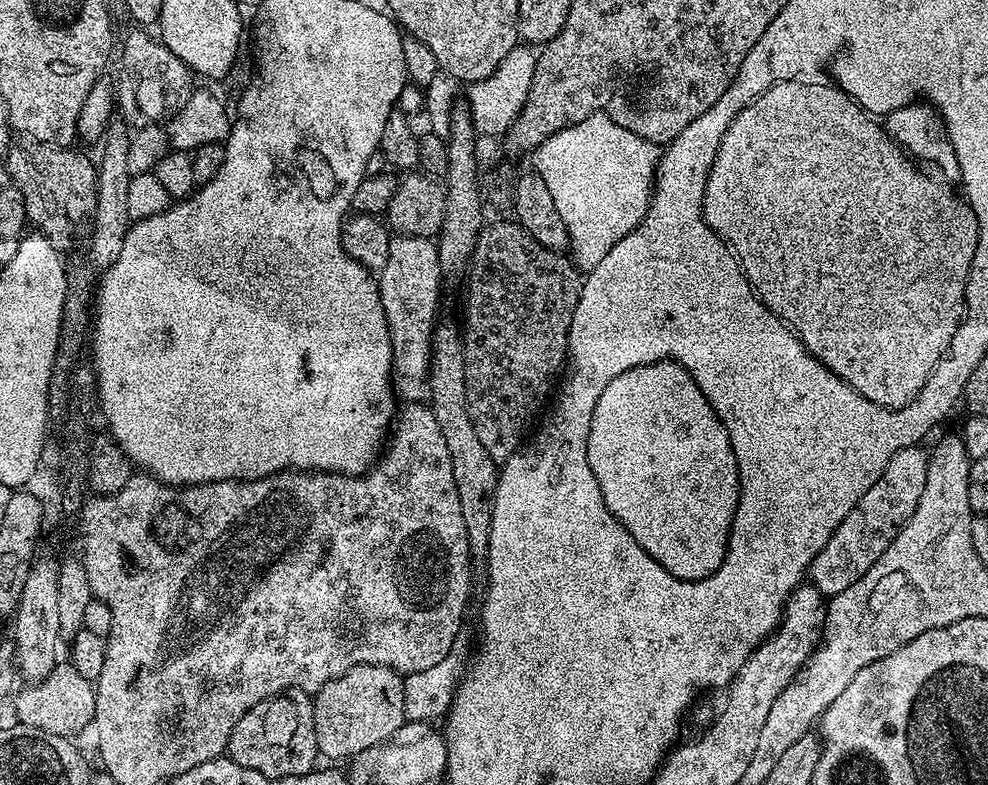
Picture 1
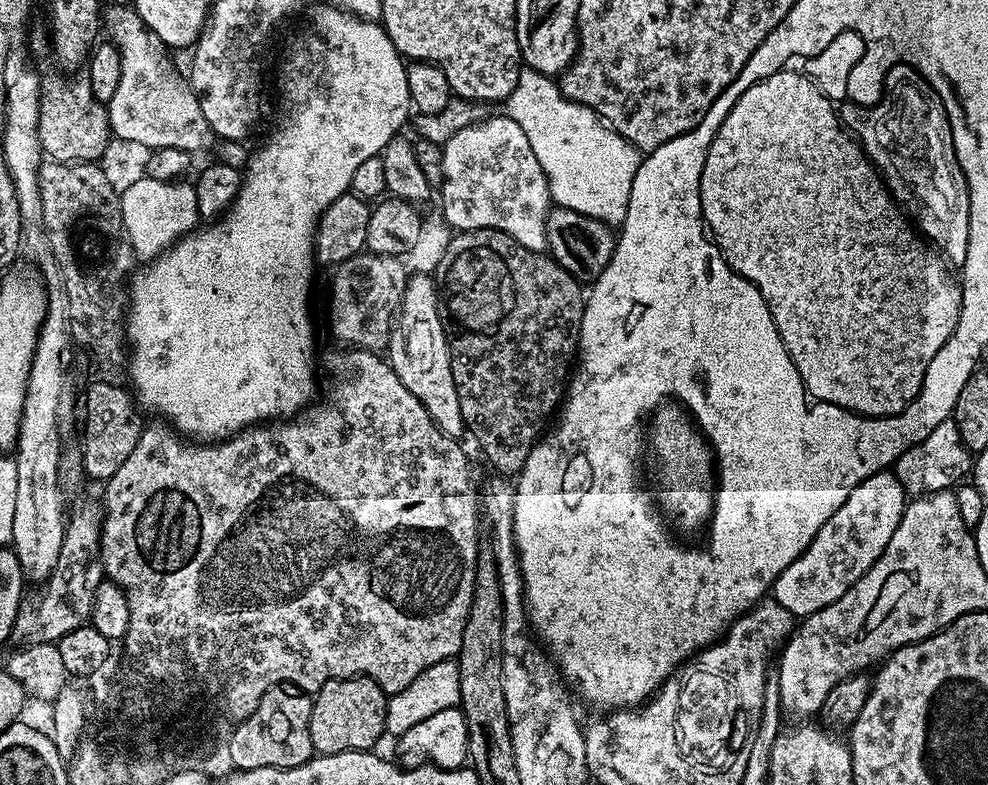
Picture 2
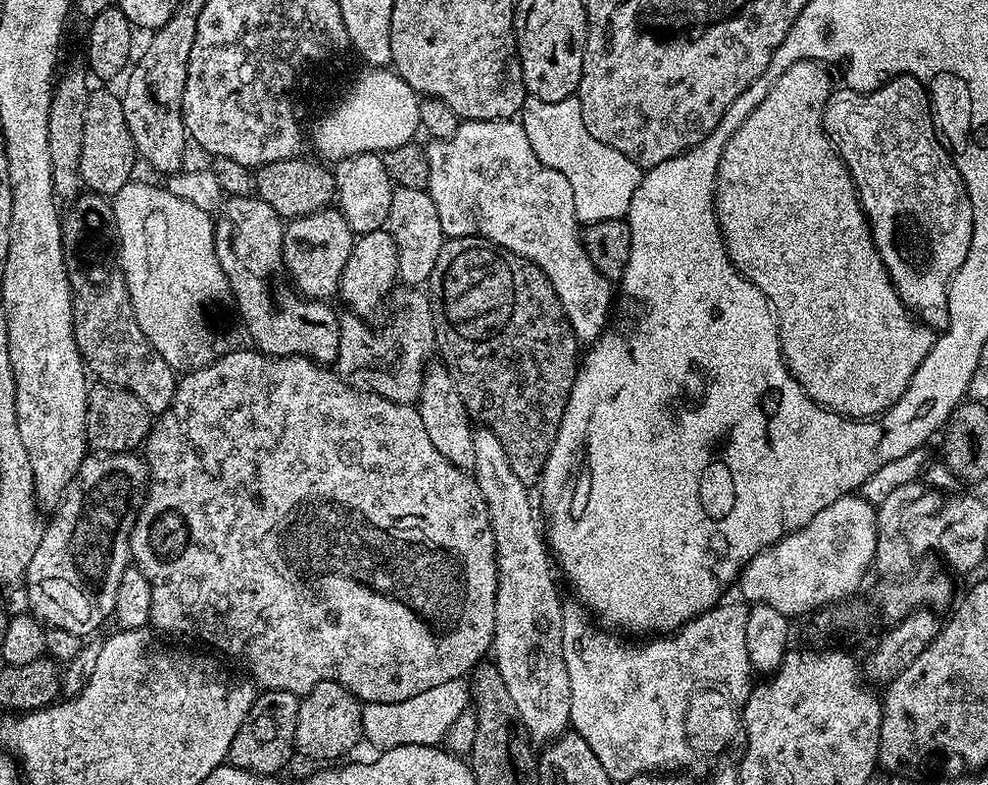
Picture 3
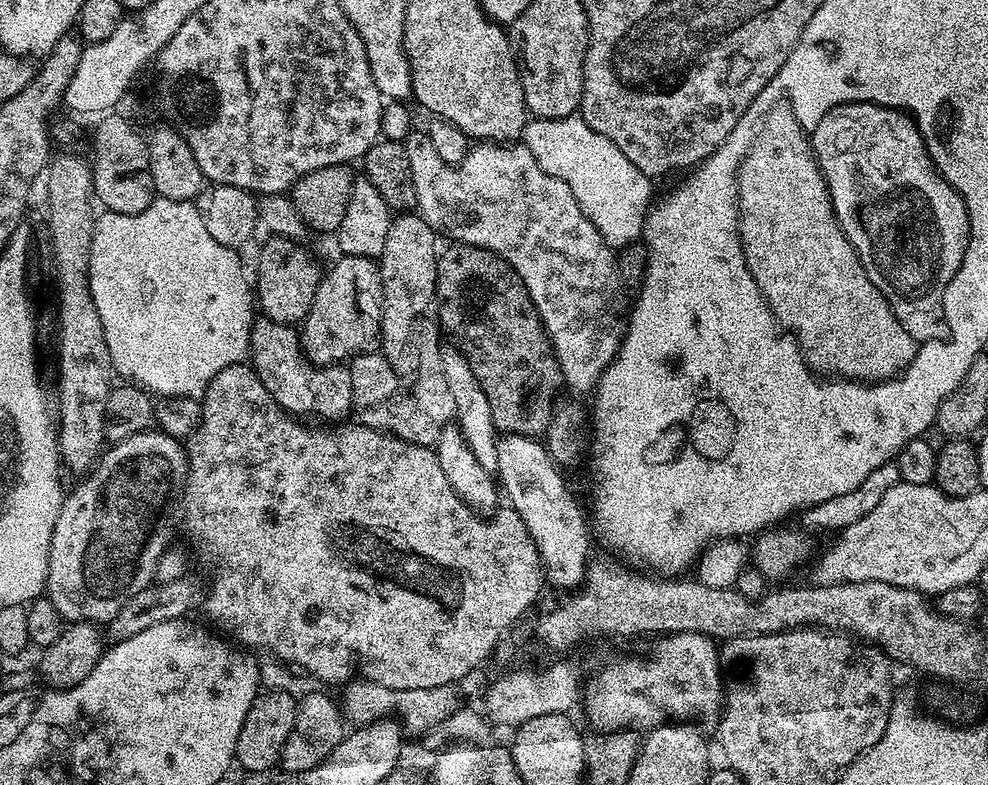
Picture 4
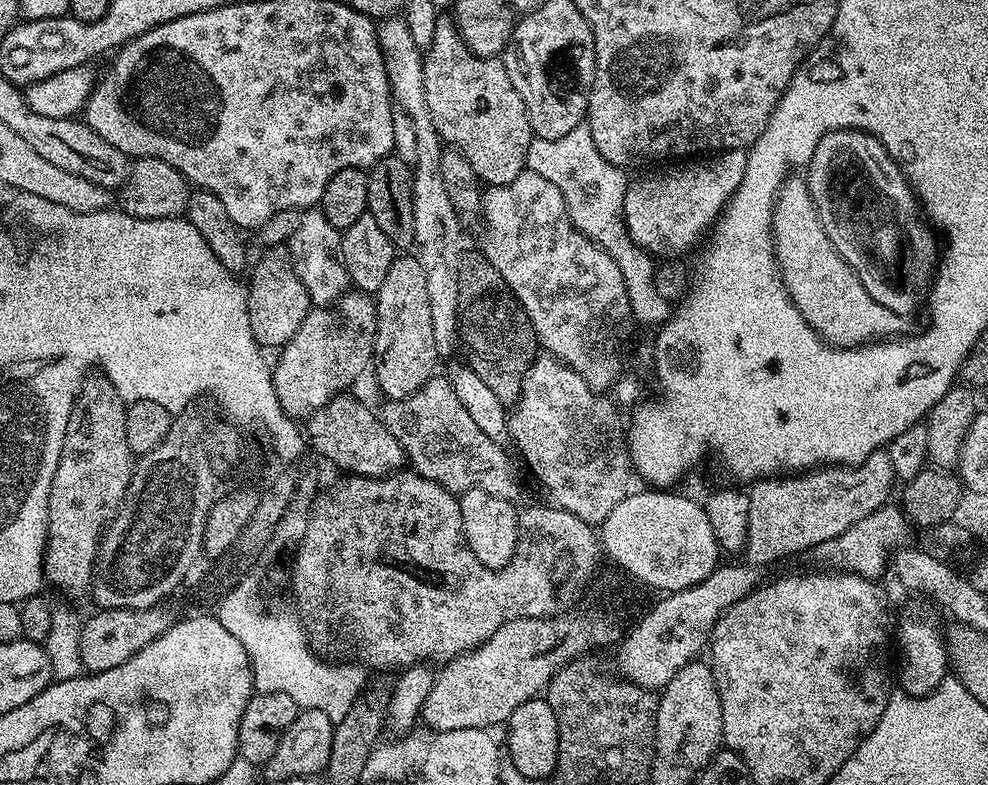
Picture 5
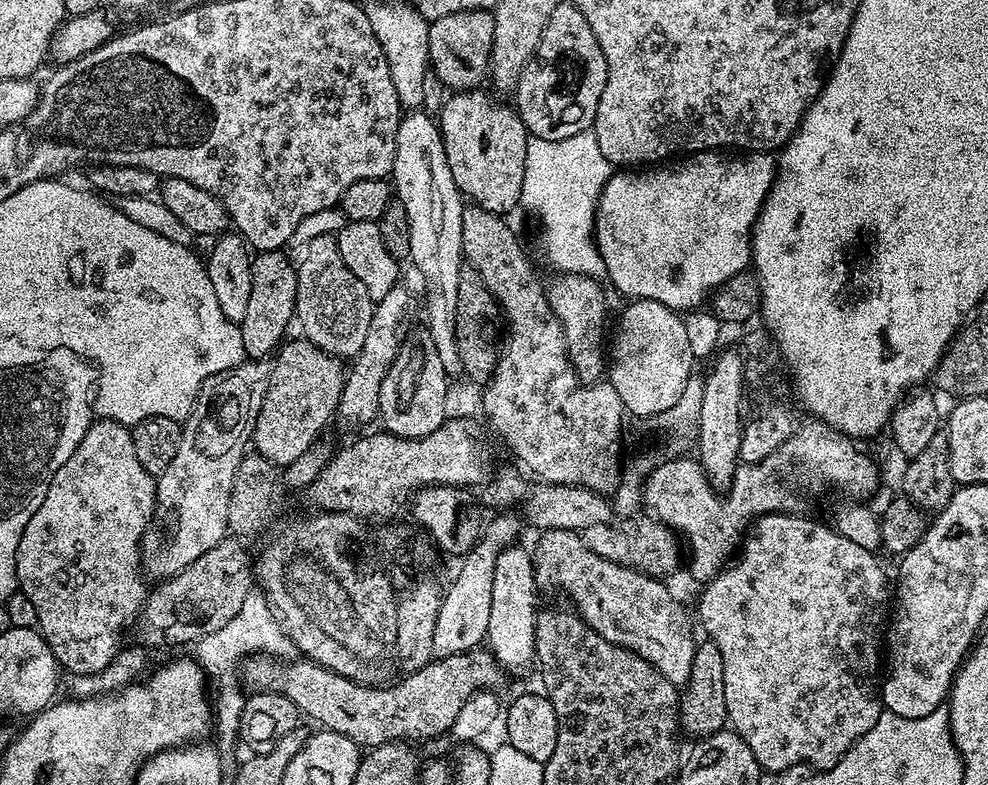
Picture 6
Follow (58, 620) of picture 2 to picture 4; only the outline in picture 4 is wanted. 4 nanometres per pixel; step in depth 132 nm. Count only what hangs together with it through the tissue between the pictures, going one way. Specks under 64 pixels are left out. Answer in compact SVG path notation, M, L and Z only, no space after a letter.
M149 430L113 443L81 479L84 481L65 495L50 538L48 577L44 583L48 600L54 602L65 622L103 625L114 618L130 598L155 581L159 558L174 540L172 527L178 524L178 505L187 479L185 445L164 432Z

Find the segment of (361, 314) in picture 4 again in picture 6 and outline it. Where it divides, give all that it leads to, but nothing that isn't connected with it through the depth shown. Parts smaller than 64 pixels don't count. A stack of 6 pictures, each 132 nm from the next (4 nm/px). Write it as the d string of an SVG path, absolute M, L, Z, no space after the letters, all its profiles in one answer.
M291 340L281 344L275 353L266 402L262 402L251 439L255 451L277 466L293 464L310 445L317 443L316 435L327 426L328 419L336 416L346 375L345 365L340 365L341 357L328 356L309 340Z

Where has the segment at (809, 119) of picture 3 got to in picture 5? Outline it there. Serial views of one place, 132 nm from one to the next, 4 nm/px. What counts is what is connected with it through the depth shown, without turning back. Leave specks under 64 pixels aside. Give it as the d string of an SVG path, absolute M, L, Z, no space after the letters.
M803 179L784 181L772 212L772 238L788 296L824 341L837 348L859 348L903 337L909 331L909 321L874 302L855 270L840 257L822 226L816 203Z

